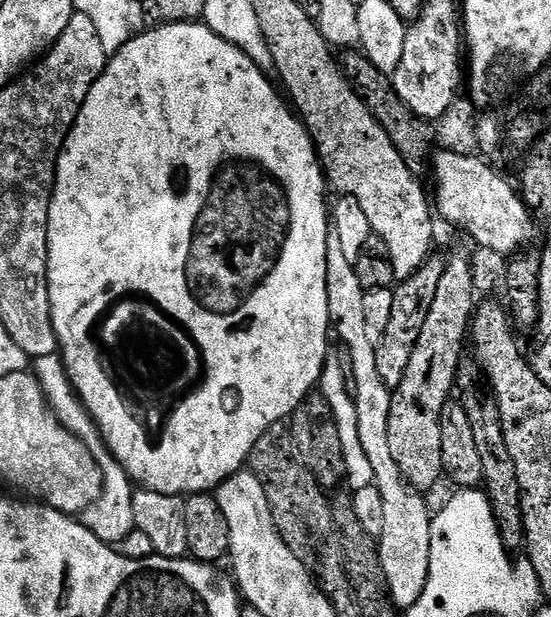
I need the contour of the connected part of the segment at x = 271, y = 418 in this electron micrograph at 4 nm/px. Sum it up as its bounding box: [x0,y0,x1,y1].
[48,21,330,497]

